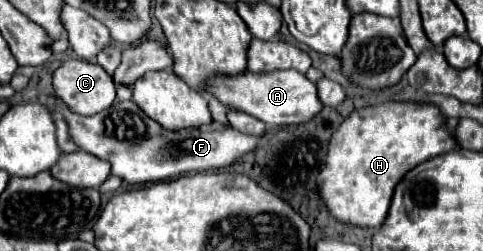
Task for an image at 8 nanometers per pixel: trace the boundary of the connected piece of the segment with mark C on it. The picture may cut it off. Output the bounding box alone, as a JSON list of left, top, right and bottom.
[53,59,116,115]

